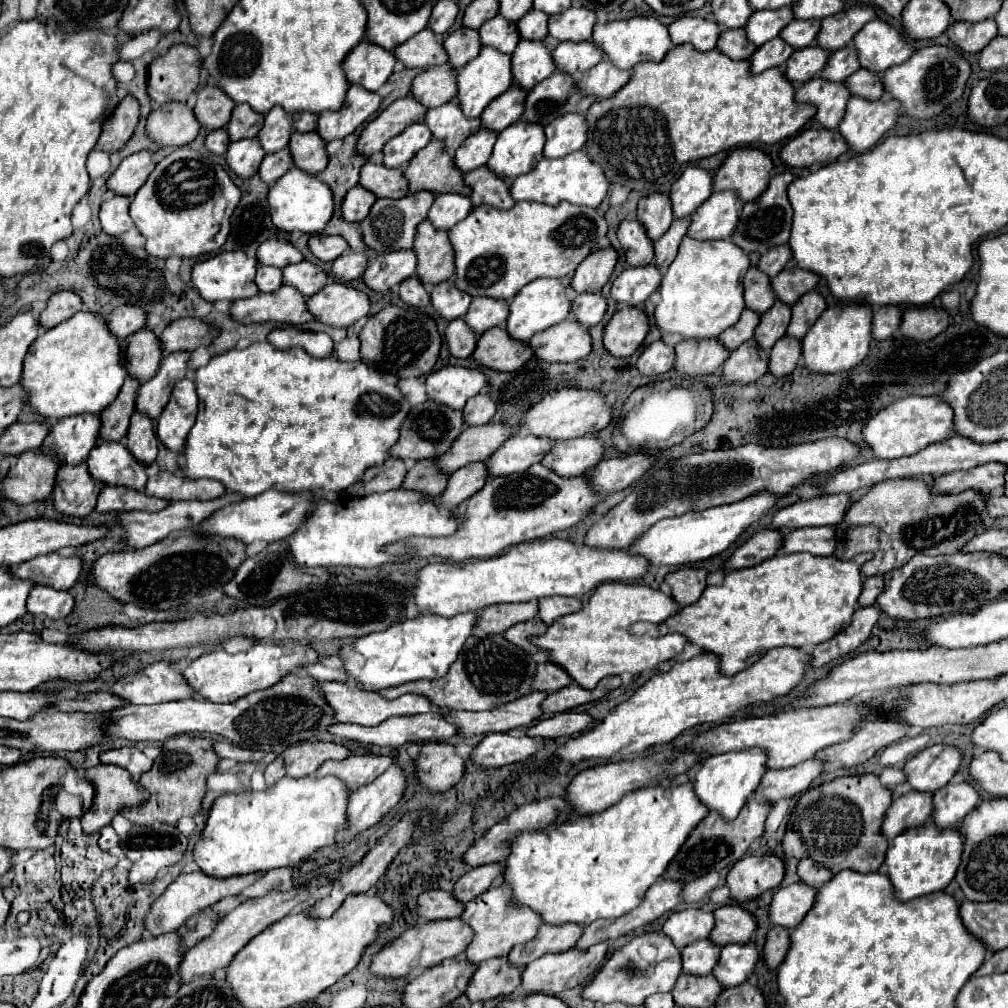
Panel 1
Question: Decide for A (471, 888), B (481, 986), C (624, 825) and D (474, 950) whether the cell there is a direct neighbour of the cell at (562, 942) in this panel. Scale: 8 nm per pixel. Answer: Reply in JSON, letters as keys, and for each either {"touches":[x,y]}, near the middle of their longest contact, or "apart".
{"A":"apart","B":{"touches":[513,962]},"C":{"touches":[564,923]},"D":{"touches":[526,941]}}

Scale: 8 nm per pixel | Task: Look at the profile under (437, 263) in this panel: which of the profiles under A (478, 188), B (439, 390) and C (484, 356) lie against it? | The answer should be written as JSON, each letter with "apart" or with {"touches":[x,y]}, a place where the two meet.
{"A":"apart","B":"apart","C":"apart"}

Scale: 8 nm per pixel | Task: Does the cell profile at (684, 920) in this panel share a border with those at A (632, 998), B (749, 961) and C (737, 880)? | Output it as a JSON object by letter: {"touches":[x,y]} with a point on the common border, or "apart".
{"A":{"touches":[671,940]},"B":"apart","C":"apart"}

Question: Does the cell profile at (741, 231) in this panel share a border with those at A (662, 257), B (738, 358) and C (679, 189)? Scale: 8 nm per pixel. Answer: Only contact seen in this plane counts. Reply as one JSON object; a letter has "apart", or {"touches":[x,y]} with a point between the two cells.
{"A":"apart","B":"apart","C":"apart"}

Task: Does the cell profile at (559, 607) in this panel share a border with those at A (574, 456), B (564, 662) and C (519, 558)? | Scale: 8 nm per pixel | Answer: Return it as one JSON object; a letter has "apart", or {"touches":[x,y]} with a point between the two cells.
{"A":"apart","B":{"touches":[565,615]},"C":{"touches":[559,595]}}

